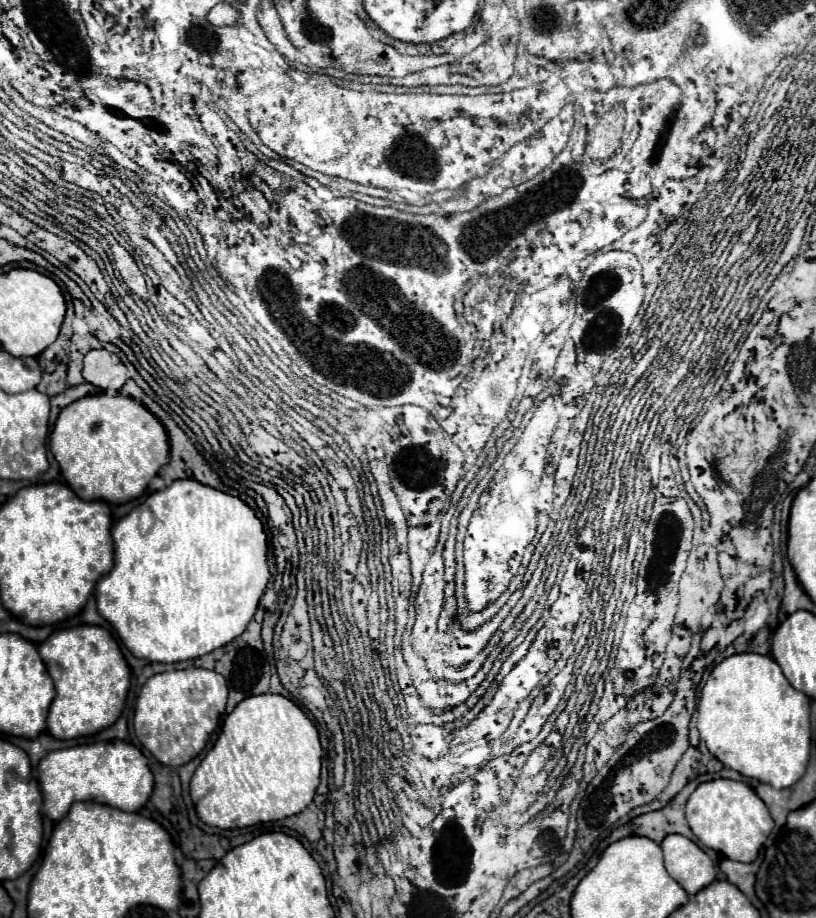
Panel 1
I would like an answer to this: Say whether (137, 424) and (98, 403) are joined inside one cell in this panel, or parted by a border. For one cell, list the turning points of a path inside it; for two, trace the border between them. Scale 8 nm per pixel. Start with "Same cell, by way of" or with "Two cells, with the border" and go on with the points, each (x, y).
Same cell, by way of (115, 420)

